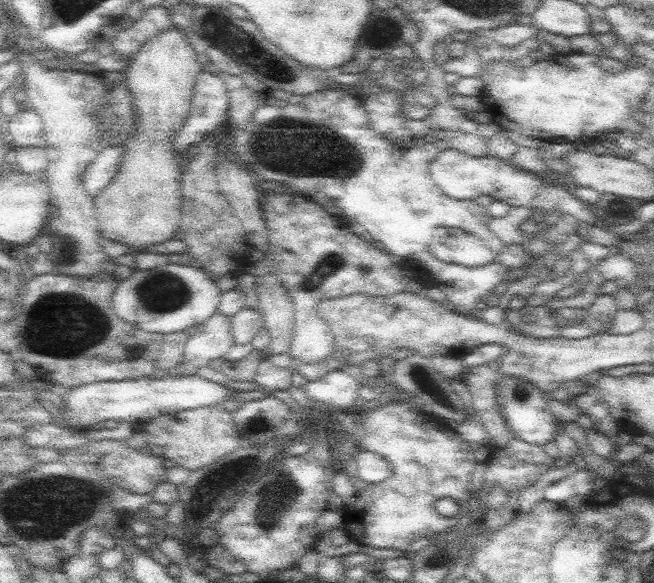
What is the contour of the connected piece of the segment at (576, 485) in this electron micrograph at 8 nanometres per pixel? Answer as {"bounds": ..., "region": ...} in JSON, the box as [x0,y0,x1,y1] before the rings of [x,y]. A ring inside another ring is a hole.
{"bounds":[544,465,595,506],"region":[[[583,465],[574,469],[572,475],[545,488],[544,498],[564,506],[574,496],[590,497],[594,490],[595,475]]]}

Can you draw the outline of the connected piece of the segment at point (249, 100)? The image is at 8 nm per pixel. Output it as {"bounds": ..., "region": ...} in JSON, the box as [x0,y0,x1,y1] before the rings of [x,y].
{"bounds":[204,61,264,128],"region":[[[210,61],[204,63],[204,71],[211,72],[219,76],[226,83],[229,92],[229,123],[233,127],[244,128],[252,122],[254,112],[258,110],[258,106],[264,104],[260,94],[244,83],[241,76],[234,76],[222,72],[215,64]]]}

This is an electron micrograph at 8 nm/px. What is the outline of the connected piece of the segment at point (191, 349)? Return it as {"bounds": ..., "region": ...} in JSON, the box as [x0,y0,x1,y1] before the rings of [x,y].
{"bounds":[180,313,234,376],"region":[[[214,313],[186,342],[180,368],[181,376],[196,375],[202,366],[216,366],[234,345],[232,317]]]}

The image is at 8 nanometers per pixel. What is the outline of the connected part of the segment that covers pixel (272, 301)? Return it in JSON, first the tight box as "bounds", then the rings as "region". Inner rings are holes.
{"bounds":[255,273,295,356],"region":[[[271,273],[258,276],[255,280],[260,298],[260,311],[272,338],[267,352],[268,355],[274,356],[288,352],[295,332],[294,304],[279,279]]]}

